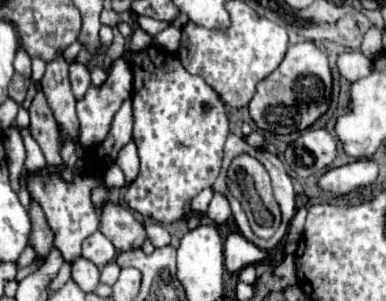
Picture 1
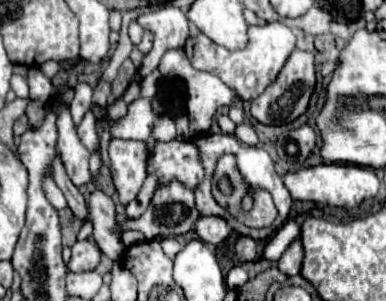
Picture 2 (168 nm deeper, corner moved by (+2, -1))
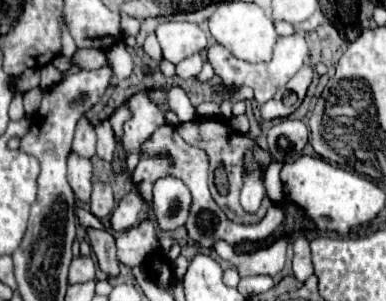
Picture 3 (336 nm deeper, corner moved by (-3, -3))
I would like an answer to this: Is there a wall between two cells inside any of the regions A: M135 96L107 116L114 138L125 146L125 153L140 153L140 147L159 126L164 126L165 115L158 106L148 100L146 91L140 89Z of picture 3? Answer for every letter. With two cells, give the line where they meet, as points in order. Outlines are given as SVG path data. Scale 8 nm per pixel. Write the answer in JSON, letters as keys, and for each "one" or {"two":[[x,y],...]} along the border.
{"A":{"two":[[125,102],[130,115],[122,124],[122,134],[119,140]]}}

